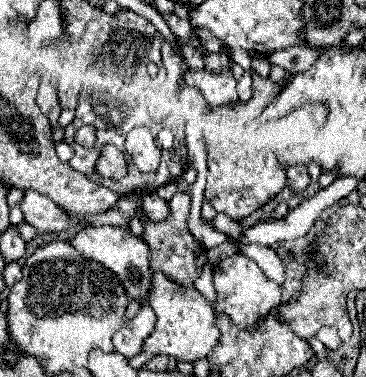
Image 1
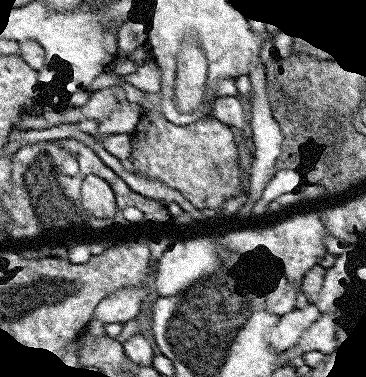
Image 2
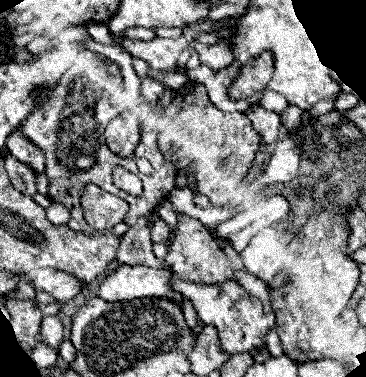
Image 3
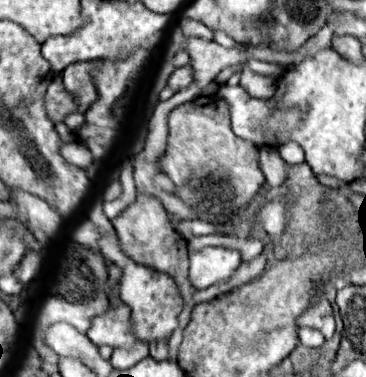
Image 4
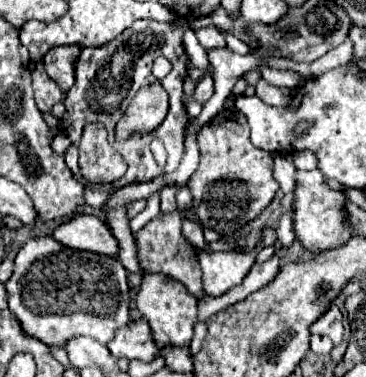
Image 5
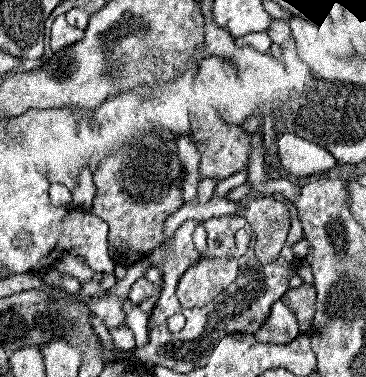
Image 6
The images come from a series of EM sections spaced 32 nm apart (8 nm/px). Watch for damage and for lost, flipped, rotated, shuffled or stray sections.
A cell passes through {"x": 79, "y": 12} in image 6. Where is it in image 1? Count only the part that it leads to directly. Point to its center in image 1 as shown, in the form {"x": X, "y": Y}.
{"x": 329, "y": 337}

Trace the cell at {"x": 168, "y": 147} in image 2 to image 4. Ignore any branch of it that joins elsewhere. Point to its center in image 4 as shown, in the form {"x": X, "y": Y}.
{"x": 216, "y": 171}

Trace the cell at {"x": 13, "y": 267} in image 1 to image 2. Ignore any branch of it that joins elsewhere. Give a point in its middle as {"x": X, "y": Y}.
{"x": 164, "y": 365}

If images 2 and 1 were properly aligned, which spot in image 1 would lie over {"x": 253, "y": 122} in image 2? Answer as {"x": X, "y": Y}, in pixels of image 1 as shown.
{"x": 301, "y": 204}

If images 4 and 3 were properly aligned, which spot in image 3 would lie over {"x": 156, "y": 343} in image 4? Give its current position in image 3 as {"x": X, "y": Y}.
{"x": 254, "y": 348}

